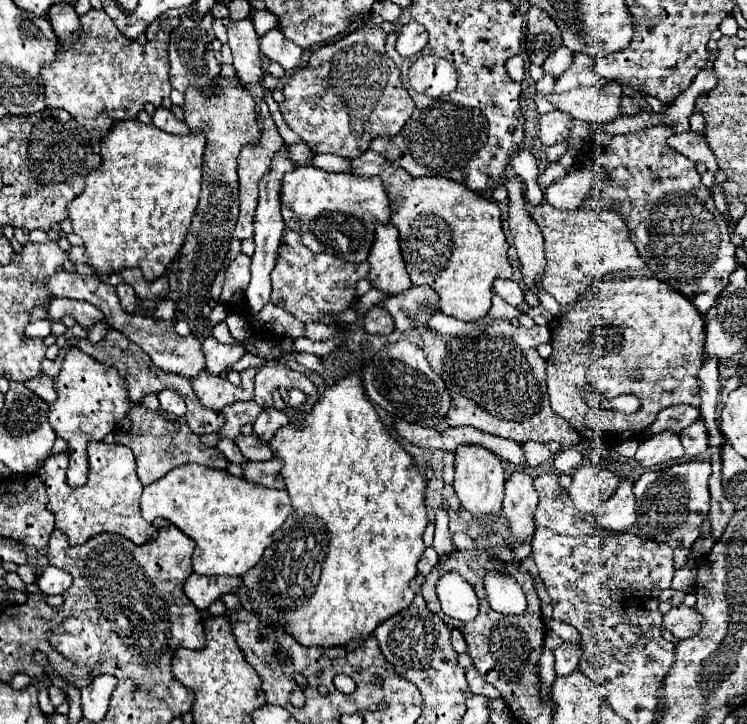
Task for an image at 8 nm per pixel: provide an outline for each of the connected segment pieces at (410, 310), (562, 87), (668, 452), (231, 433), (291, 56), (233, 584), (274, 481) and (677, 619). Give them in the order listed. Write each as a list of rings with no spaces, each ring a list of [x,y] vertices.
[[[411,287],[407,293],[401,293],[399,297],[387,297],[385,301],[377,303],[379,307],[387,309],[393,319],[395,319],[395,327],[399,331],[407,331],[407,329],[413,329],[413,315],[415,315],[415,309],[425,303],[425,301],[431,301],[435,305],[435,311],[439,311],[439,297],[437,293],[431,289],[431,287]]]
[[[575,53],[571,67],[557,79],[555,93],[565,93],[575,87],[591,87],[601,85],[601,77],[595,71],[595,63],[585,53]]]
[[[663,431],[659,435],[645,439],[635,453],[635,459],[643,467],[663,465],[667,461],[677,461],[681,457],[683,457],[683,445],[679,441],[679,435],[671,431]]]
[[[239,401],[239,403],[233,403],[229,407],[223,409],[225,413],[225,425],[217,431],[217,433],[209,433],[209,435],[201,435],[201,441],[203,445],[207,447],[217,447],[217,441],[223,439],[223,437],[229,437],[229,439],[235,439],[239,433],[241,433],[241,425],[245,423],[253,423],[257,419],[257,415],[261,413],[261,405],[253,403],[253,401]]]
[[[273,29],[273,31],[267,31],[263,37],[261,37],[261,51],[271,59],[271,61],[277,61],[285,71],[291,71],[291,69],[297,69],[301,65],[301,55],[303,55],[303,49],[297,47],[293,41],[289,41],[281,29]]]
[[[191,573],[189,579],[185,581],[183,591],[191,599],[191,603],[199,611],[203,611],[211,603],[215,603],[221,595],[237,593],[241,585],[243,585],[241,577],[205,577],[205,575]]]
[[[275,457],[269,461],[245,461],[243,463],[243,479],[253,481],[257,485],[265,485],[265,487],[283,487],[283,479],[279,477],[279,469],[281,469],[281,461],[277,461]]]
[[[681,603],[663,615],[661,627],[671,631],[673,637],[677,639],[687,639],[687,637],[693,637],[701,629],[701,615],[695,609],[685,607]]]

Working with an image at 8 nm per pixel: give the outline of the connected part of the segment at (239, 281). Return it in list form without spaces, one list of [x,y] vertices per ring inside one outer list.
[[[239,253],[227,267],[225,267],[225,283],[221,293],[221,303],[229,303],[235,291],[245,291],[249,285],[249,265],[251,259]]]

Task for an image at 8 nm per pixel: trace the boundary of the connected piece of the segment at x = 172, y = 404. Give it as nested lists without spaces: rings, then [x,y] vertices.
[[[165,389],[165,391],[161,391],[157,397],[159,397],[161,407],[163,407],[165,411],[173,413],[173,415],[179,417],[179,419],[185,415],[185,401],[181,401],[179,393],[175,393],[173,389]]]

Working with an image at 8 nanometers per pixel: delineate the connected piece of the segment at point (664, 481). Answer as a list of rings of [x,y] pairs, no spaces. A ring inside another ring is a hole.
[[[689,461],[675,463],[671,467],[645,473],[633,487],[637,525],[653,541],[667,543],[671,549],[689,549],[699,537],[699,527],[709,511],[709,461]]]

